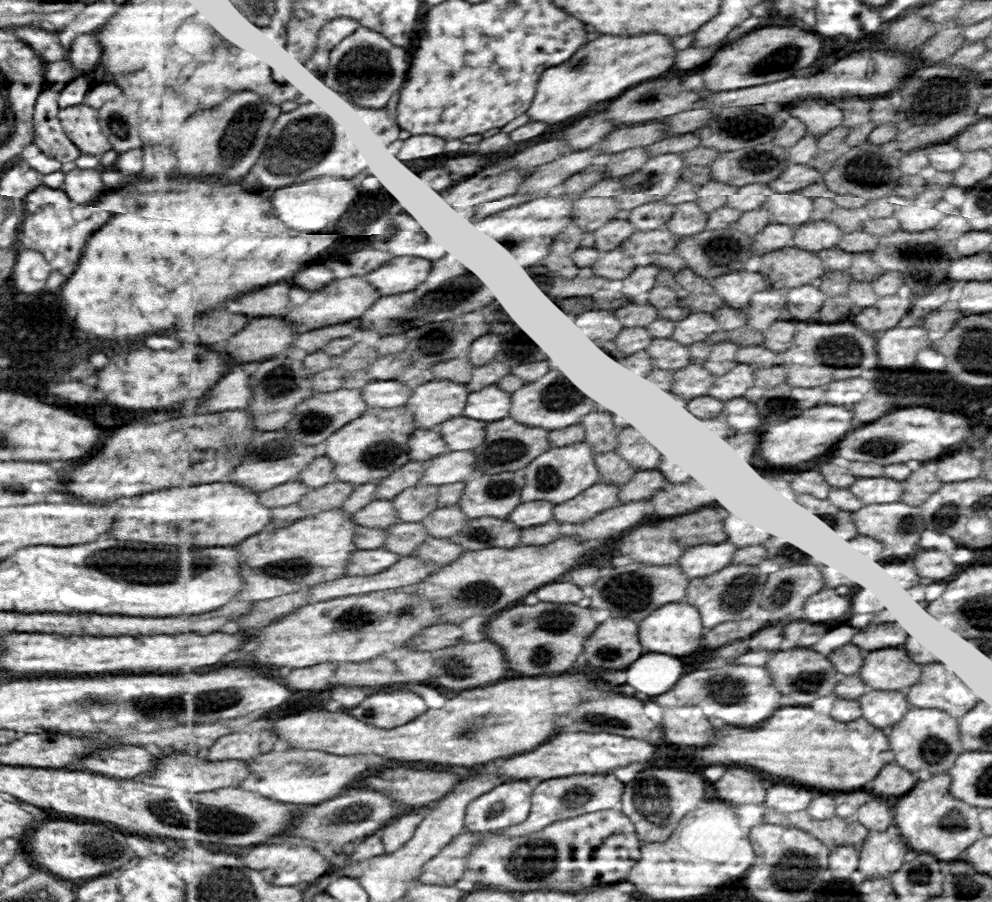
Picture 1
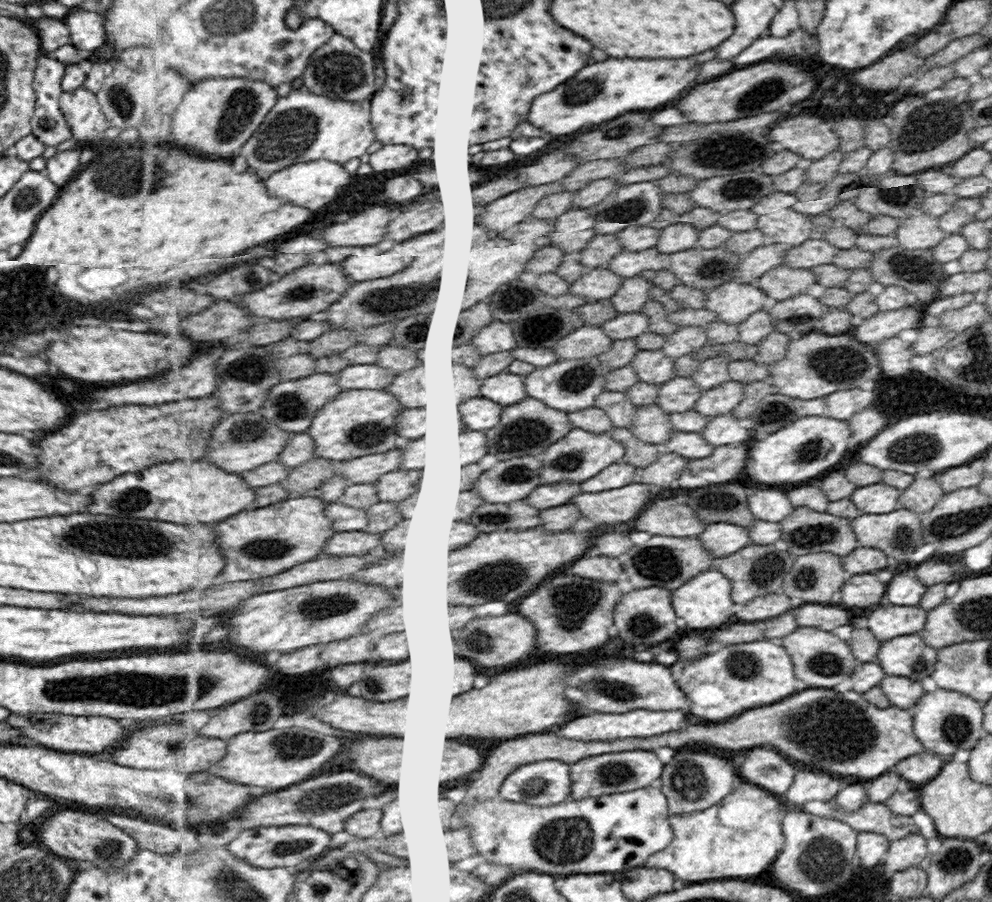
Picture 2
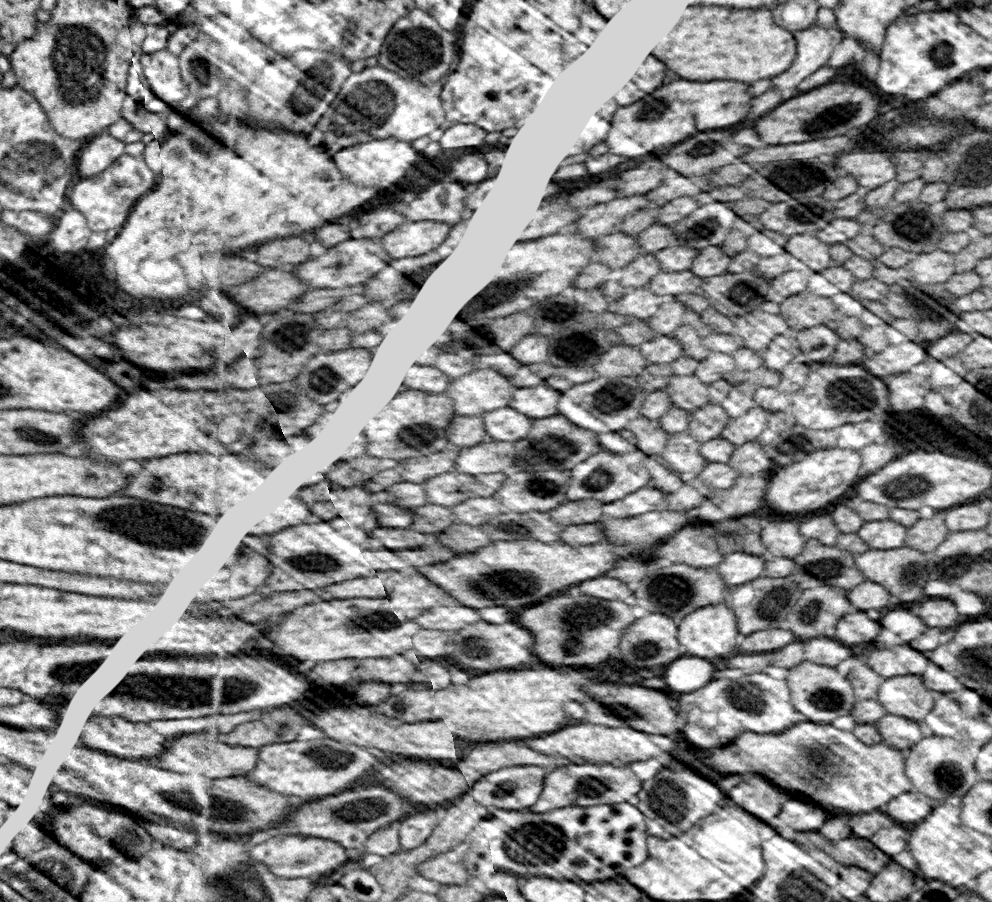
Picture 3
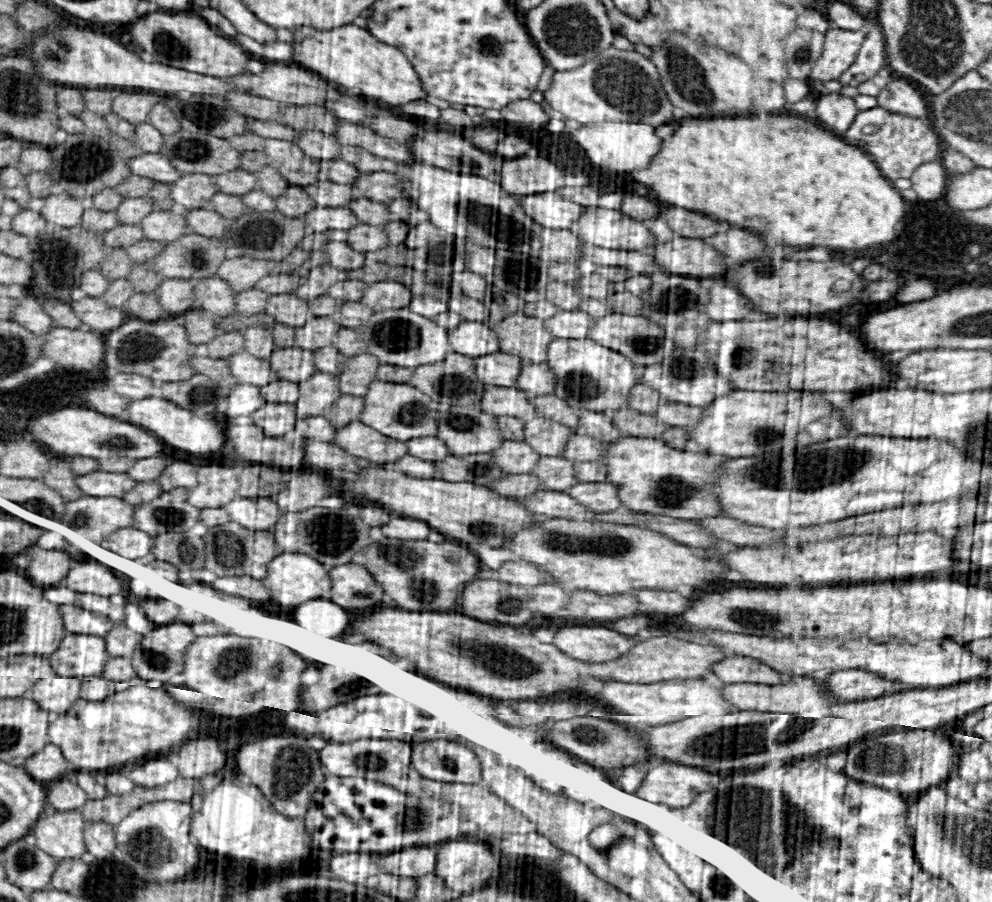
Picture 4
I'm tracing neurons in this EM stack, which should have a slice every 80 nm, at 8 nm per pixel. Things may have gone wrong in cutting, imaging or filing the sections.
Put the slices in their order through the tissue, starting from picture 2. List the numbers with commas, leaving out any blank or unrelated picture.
2, 3, 1, 4

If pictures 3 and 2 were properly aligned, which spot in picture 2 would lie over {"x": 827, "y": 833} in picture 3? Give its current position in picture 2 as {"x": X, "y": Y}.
{"x": 846, "y": 798}

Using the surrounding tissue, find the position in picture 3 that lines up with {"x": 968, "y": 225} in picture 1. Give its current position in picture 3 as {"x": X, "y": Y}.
{"x": 989, "y": 281}

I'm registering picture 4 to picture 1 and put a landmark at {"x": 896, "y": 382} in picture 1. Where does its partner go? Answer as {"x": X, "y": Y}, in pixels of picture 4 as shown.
{"x": 91, "y": 380}

